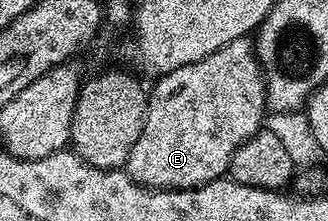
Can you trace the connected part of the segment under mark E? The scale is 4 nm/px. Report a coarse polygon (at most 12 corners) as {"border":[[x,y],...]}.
{"border":[[248,37],[151,86],[124,171],[154,190],[216,182],[262,129]]}

